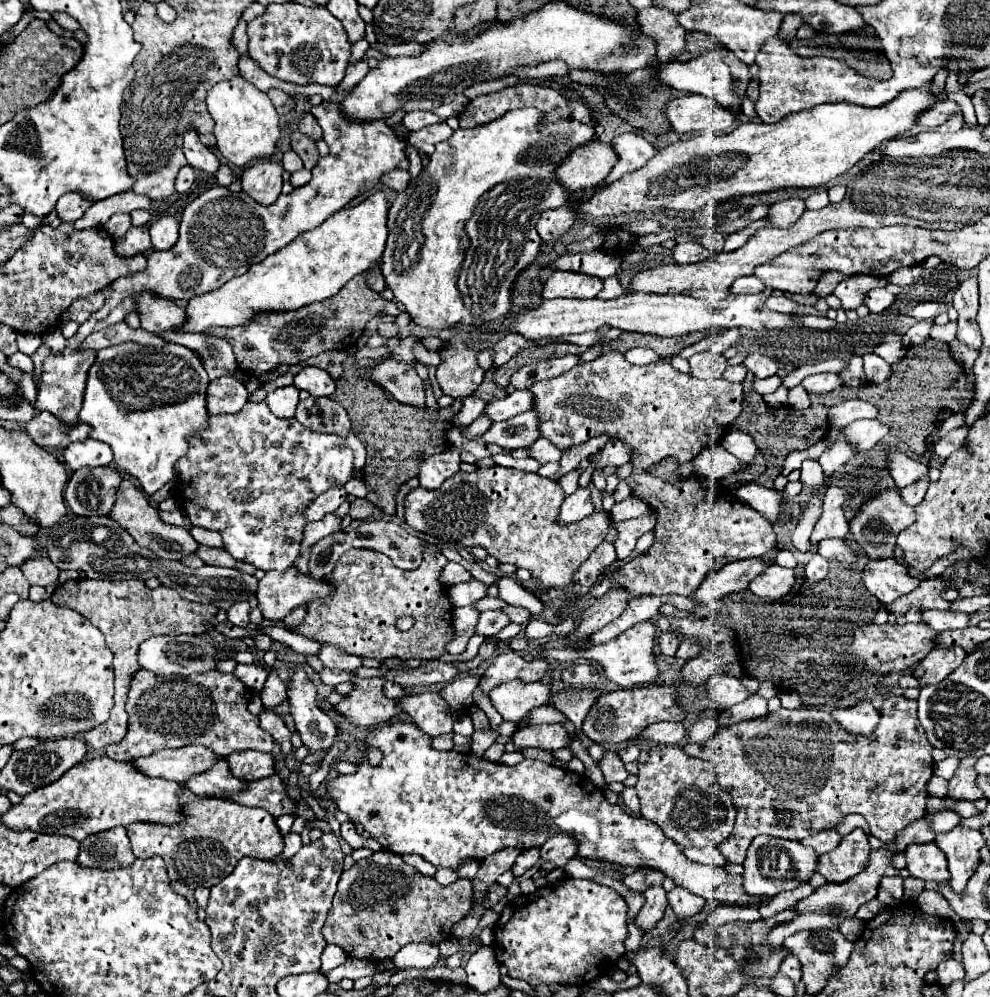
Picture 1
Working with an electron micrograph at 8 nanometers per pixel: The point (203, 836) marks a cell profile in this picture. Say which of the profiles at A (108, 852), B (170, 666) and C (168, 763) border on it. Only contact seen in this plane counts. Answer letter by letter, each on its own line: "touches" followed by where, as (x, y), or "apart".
A: touches (130, 842)
B: apart
C: apart

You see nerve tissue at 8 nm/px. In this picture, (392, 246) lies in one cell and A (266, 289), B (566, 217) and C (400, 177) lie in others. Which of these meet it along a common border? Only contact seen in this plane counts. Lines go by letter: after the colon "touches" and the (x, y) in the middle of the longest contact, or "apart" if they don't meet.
A: touches (387, 233)
B: touches (540, 216)
C: touches (405, 187)

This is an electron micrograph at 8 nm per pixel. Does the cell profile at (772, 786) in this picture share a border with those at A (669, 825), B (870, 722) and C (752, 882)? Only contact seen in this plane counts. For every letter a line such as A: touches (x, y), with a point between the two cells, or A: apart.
A: touches (718, 785)
B: touches (856, 733)
C: touches (768, 835)

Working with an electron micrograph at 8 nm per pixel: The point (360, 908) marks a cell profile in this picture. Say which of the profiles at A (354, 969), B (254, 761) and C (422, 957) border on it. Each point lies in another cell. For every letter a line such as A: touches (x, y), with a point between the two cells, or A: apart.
A: touches (362, 958)
B: apart
C: touches (413, 942)

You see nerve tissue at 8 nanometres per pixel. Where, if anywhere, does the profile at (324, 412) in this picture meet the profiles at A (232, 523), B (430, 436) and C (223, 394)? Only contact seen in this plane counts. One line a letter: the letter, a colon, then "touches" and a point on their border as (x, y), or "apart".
A: touches (317, 431)
B: touches (344, 409)
C: apart

